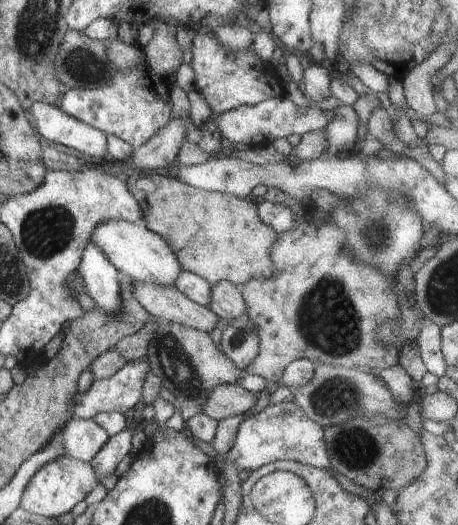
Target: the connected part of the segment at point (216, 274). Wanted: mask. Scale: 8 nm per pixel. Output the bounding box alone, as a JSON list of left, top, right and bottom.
[126,170,276,286]

